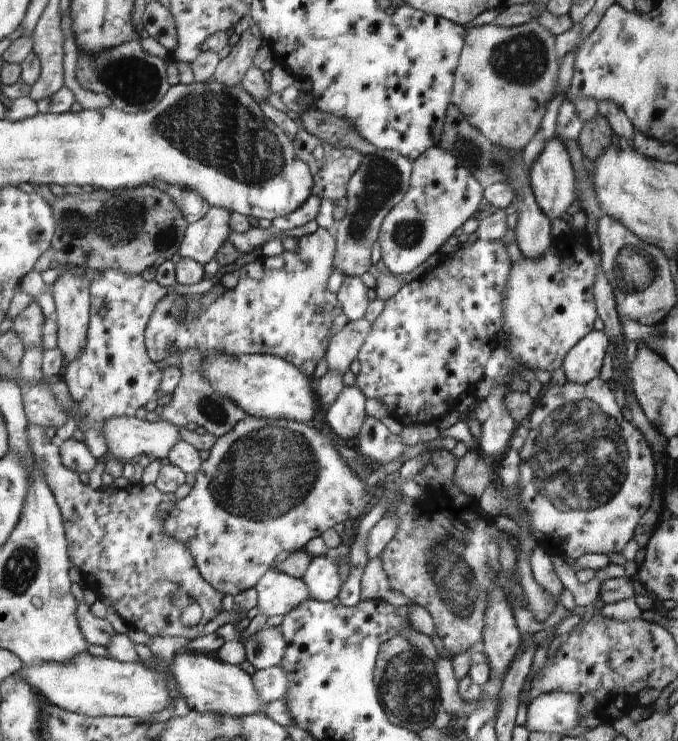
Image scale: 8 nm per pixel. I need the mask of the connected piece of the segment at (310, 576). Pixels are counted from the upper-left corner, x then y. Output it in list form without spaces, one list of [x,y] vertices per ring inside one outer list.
[[[326,556],[314,557],[307,565],[301,579],[309,589],[309,598],[324,602],[334,601],[342,586],[336,562]]]

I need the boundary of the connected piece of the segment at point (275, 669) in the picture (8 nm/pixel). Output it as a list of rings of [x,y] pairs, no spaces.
[[[280,665],[258,669],[250,676],[262,705],[273,700],[282,700],[286,696],[289,677]]]

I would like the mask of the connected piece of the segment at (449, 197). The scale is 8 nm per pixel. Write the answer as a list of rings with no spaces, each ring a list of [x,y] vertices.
[[[436,145],[413,160],[414,184],[379,228],[382,262],[394,275],[408,274],[430,258],[464,224],[482,200],[480,182],[450,151]]]

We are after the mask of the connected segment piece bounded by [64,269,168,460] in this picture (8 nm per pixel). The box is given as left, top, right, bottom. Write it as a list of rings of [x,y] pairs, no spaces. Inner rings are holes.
[[[118,269],[108,271],[94,271],[94,278],[90,282],[89,295],[94,296],[94,304],[90,305],[90,348],[85,348],[82,356],[68,363],[64,372],[64,382],[67,384],[70,396],[77,404],[77,427],[83,434],[89,454],[102,458],[109,451],[103,436],[103,425],[109,419],[117,417],[134,417],[136,410],[146,406],[162,380],[164,367],[158,367],[150,360],[145,345],[145,328],[154,307],[164,296],[168,295],[166,287],[160,286],[155,280],[146,282],[142,276],[130,276]],[[106,307],[106,313],[101,316],[98,312]]]

